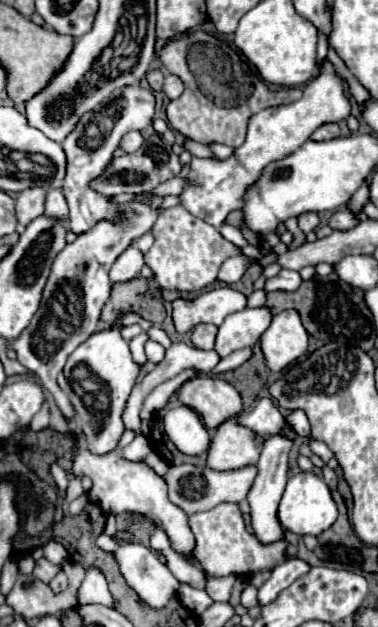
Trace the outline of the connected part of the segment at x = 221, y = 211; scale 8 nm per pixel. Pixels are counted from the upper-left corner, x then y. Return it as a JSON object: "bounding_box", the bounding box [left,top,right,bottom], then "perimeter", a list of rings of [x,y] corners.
{"bounding_box":[180,66,350,228],"perimeter":[[[324,66],[320,74],[308,82],[300,100],[292,104],[282,104],[274,108],[266,108],[254,114],[248,122],[248,134],[240,148],[234,150],[226,160],[218,158],[198,158],[192,156],[190,172],[186,174],[186,186],[180,192],[180,206],[186,208],[192,216],[202,218],[204,222],[220,228],[226,216],[232,210],[238,210],[238,198],[242,198],[246,187],[254,183],[260,170],[278,158],[286,158],[292,154],[302,142],[310,138],[310,134],[328,122],[340,122],[350,116],[350,102],[344,96],[342,80],[334,74],[330,66]]]}

